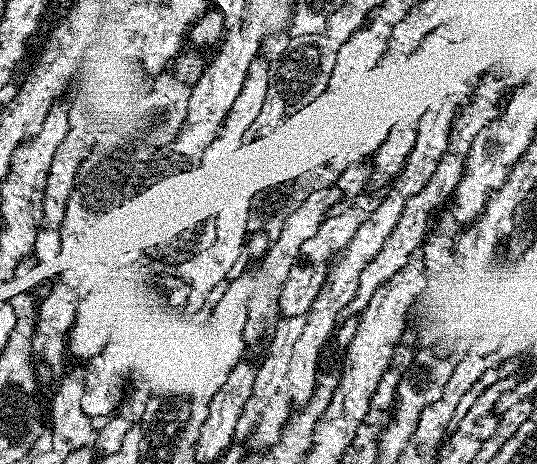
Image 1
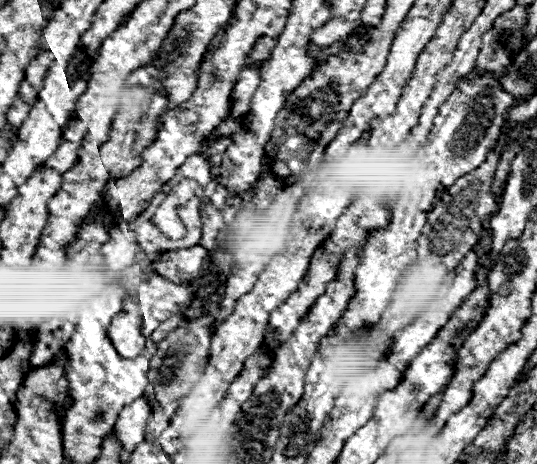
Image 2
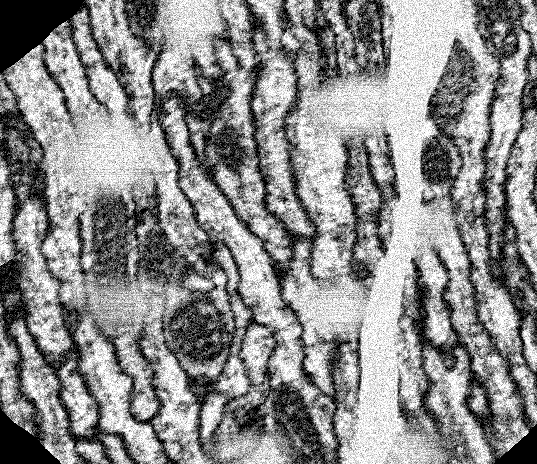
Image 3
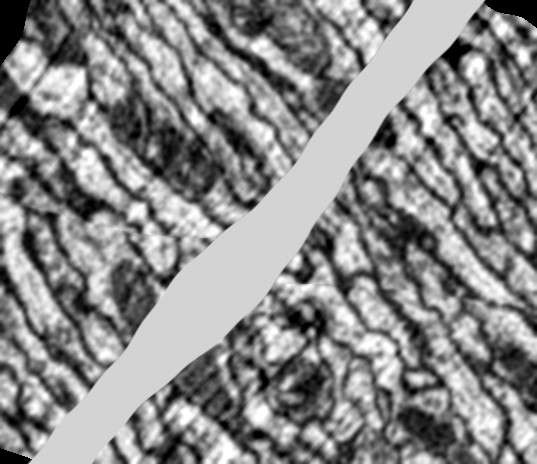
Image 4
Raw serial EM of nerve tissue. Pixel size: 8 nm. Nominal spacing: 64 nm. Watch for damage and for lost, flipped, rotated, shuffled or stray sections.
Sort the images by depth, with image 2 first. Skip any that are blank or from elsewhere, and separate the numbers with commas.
2, 4, 3, 1

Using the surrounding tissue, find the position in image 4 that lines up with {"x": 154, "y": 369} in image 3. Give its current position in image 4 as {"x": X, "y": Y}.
{"x": 272, "y": 438}

